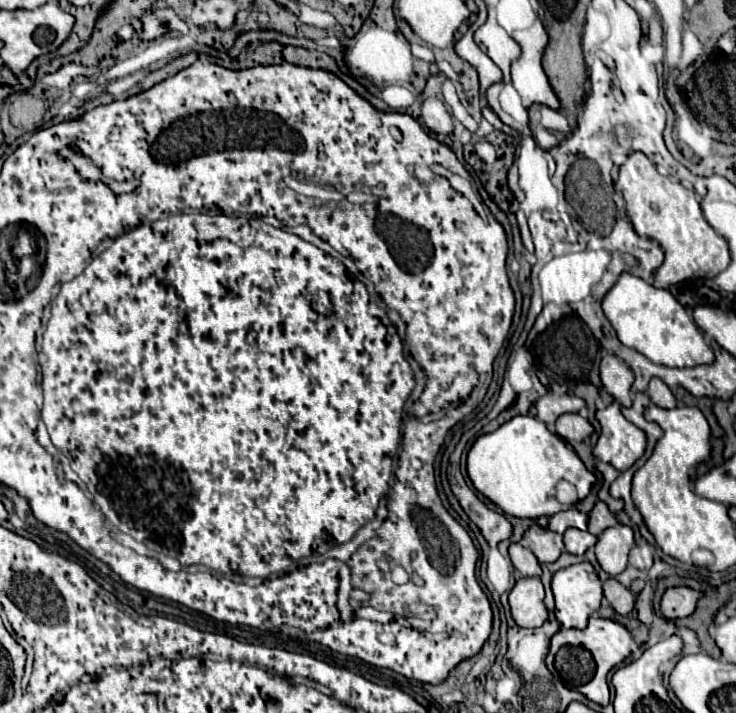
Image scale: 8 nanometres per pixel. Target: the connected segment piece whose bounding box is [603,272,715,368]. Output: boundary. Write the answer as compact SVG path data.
M623 272L617 284L605 296L603 312L615 328L621 344L647 356L653 364L669 368L693 368L713 364L715 360L715 354L703 340L697 324L693 324L687 310L673 298L673 294L669 290L655 288L639 276Z

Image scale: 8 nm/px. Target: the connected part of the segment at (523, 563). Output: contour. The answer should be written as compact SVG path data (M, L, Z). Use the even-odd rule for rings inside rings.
M521 544L509 546L509 558L521 576L541 576L541 566L539 566L535 554L531 550L523 548Z

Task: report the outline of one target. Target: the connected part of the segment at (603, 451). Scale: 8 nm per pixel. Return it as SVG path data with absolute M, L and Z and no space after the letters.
M617 402L599 410L597 420L601 424L601 436L593 450L595 458L615 466L619 472L631 468L645 452L645 432L625 420Z

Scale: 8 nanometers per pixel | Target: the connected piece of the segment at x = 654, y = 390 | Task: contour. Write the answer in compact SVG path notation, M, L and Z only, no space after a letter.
M653 378L653 380L649 382L647 394L649 394L649 398L651 398L657 406L661 406L661 408L675 408L675 404L677 404L671 388L669 388L663 380L659 380L659 378Z

